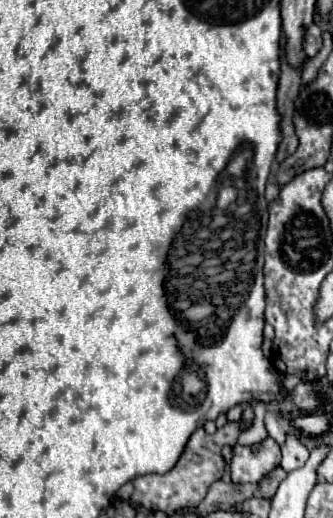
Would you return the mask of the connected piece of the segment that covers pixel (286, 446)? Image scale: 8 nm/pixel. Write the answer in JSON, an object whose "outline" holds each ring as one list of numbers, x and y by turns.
{"outline":[[286,434,286,440,282,444,282,468,286,472,300,468,308,460,308,448,300,440,298,434]]}

